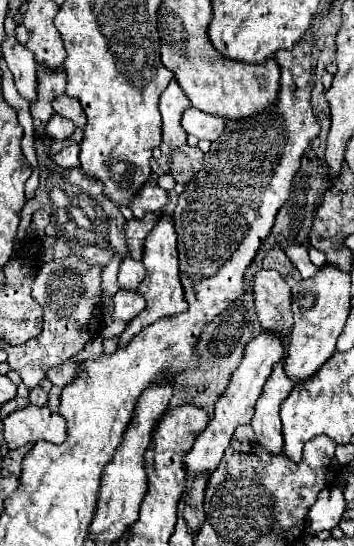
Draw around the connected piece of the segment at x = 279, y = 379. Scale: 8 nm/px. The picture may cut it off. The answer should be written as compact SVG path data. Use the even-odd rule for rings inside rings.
M281 362L275 364L271 376L267 378L263 392L255 404L255 414L251 426L255 430L259 446L269 450L269 454L279 456L283 452L283 434L281 434L281 418L279 406L293 390L291 380L285 376Z

